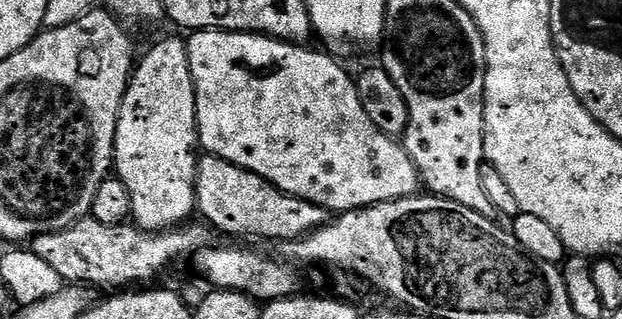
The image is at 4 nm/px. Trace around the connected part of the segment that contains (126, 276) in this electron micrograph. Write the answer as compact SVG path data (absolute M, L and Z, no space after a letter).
M92 216L63 229L60 233L43 233L32 238L30 251L38 255L38 259L50 263L58 275L66 283L73 285L120 285L116 287L132 287L135 281L152 283L156 276L167 265L175 261L191 259L198 251L213 248L214 230L207 223L192 225L185 223L174 229L149 231L141 229L132 223L122 225L107 225L98 223Z

